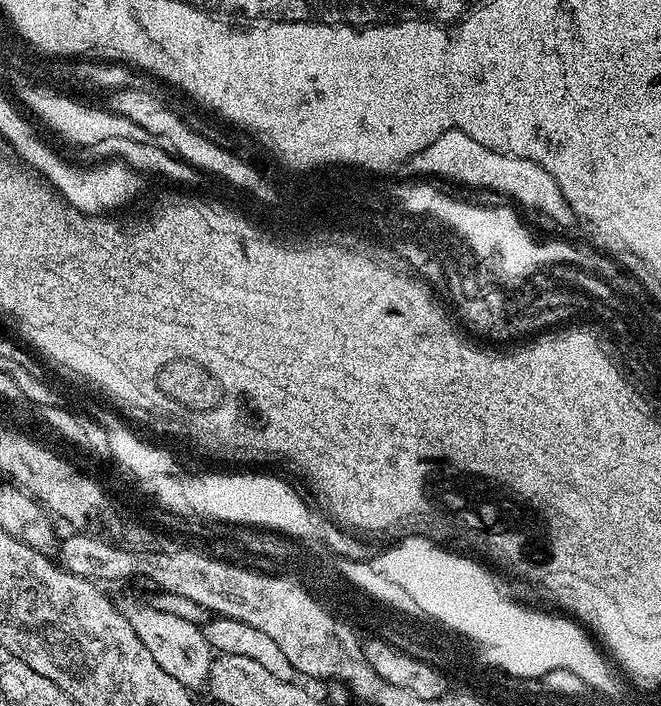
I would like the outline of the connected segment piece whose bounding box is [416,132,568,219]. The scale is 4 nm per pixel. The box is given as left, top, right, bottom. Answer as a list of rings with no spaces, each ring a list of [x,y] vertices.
[[[448,132],[448,136],[444,136],[444,140],[436,140],[424,156],[416,156],[416,168],[420,168],[420,172],[428,172],[428,184],[432,184],[432,188],[436,188],[436,184],[444,184],[444,192],[452,192],[452,188],[456,188],[456,180],[468,180],[468,184],[488,184],[488,188],[511,192],[525,204],[552,212],[559,219],[567,219],[568,212],[559,192],[556,192],[556,185],[544,172],[520,158],[492,156],[492,152],[484,152],[480,144],[472,144],[472,140],[468,140],[468,136],[460,136],[460,132]]]

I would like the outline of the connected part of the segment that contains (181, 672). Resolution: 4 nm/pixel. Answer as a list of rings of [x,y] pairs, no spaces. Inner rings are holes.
[[[128,600],[122,604],[125,618],[134,626],[134,634],[142,638],[142,646],[154,654],[154,662],[170,674],[170,678],[178,678],[190,690],[203,689],[208,683],[208,671],[212,669],[214,653],[209,648],[201,625],[186,622],[186,618],[178,618],[175,614],[166,614],[163,610],[154,610],[147,602],[140,604],[136,600]]]

